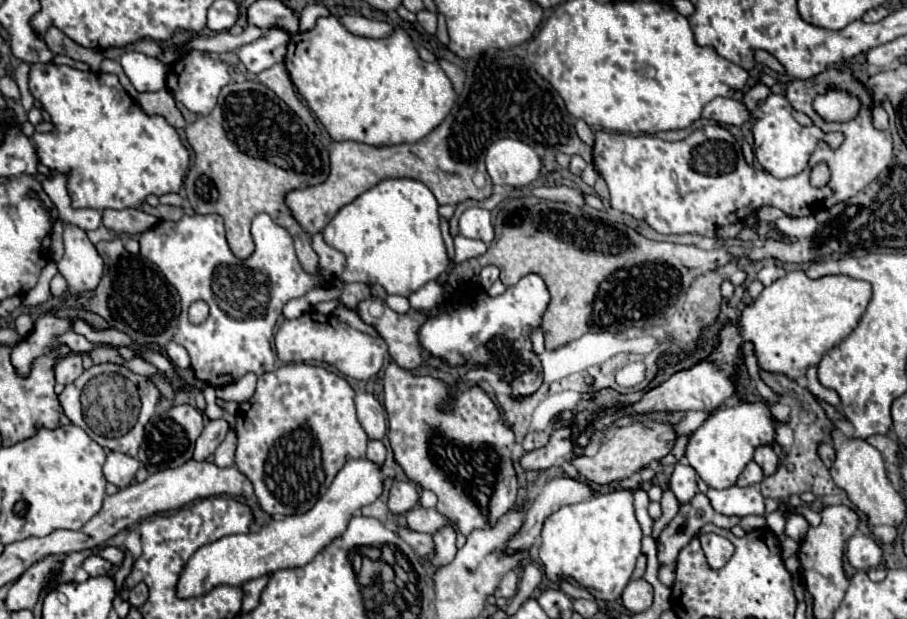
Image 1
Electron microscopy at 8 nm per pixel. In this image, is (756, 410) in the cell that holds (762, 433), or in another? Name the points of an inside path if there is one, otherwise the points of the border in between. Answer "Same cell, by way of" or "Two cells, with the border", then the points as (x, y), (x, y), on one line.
Same cell, by way of (755, 422)

